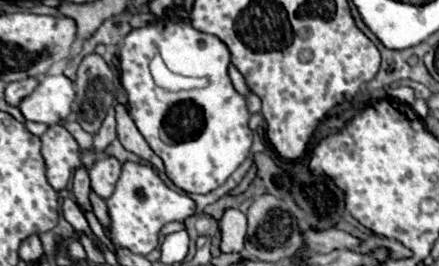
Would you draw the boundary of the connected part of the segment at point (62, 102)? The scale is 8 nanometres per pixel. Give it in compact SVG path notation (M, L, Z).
M46 76L30 96L20 100L18 110L26 120L56 124L70 114L72 100L74 90L66 76Z

